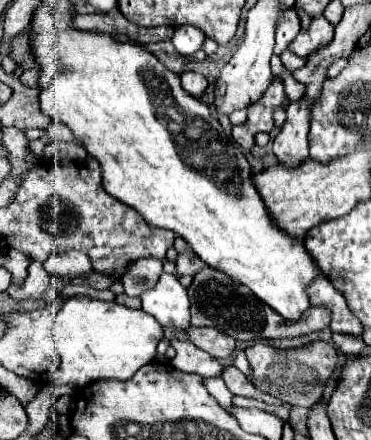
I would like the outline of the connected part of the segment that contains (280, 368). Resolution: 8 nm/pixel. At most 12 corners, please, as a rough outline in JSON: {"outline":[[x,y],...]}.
{"outline":[[335,346],[245,350],[255,386],[315,406],[339,360]]}

